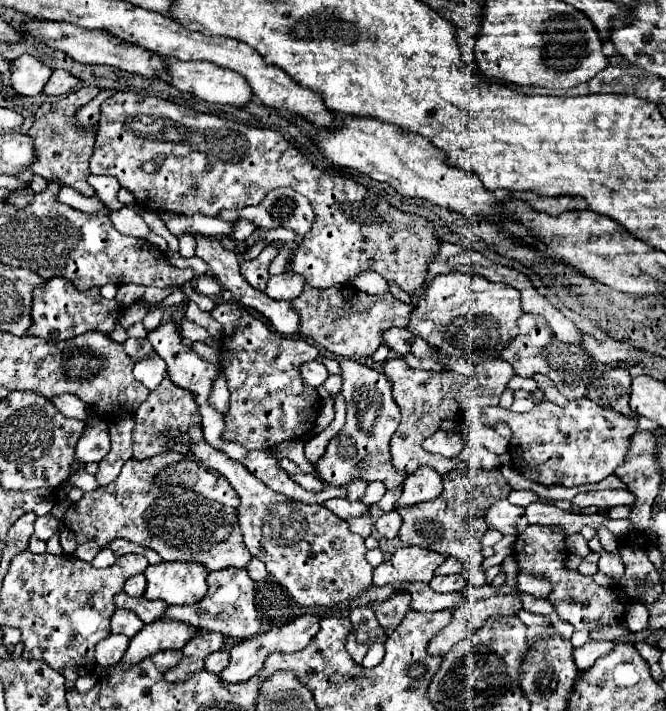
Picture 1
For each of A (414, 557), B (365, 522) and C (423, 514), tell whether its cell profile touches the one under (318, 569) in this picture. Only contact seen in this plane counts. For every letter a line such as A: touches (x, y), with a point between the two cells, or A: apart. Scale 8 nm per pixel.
A: touches (373, 576)
B: touches (354, 532)
C: apart

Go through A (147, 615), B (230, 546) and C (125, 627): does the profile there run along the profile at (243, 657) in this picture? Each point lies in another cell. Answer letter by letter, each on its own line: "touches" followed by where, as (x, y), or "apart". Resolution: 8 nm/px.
A: apart
B: apart
C: apart

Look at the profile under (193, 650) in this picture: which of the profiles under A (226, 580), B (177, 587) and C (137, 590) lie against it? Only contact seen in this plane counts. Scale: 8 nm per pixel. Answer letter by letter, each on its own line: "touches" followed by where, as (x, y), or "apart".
A: touches (214, 631)
B: apart
C: apart

